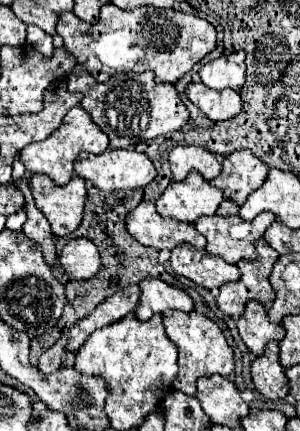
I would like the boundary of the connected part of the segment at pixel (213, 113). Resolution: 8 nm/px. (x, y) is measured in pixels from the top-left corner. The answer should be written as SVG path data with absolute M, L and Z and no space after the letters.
M190 82L186 88L186 96L194 106L200 108L200 112L204 112L214 122L230 120L242 110L242 100L236 90L210 90L202 82Z

